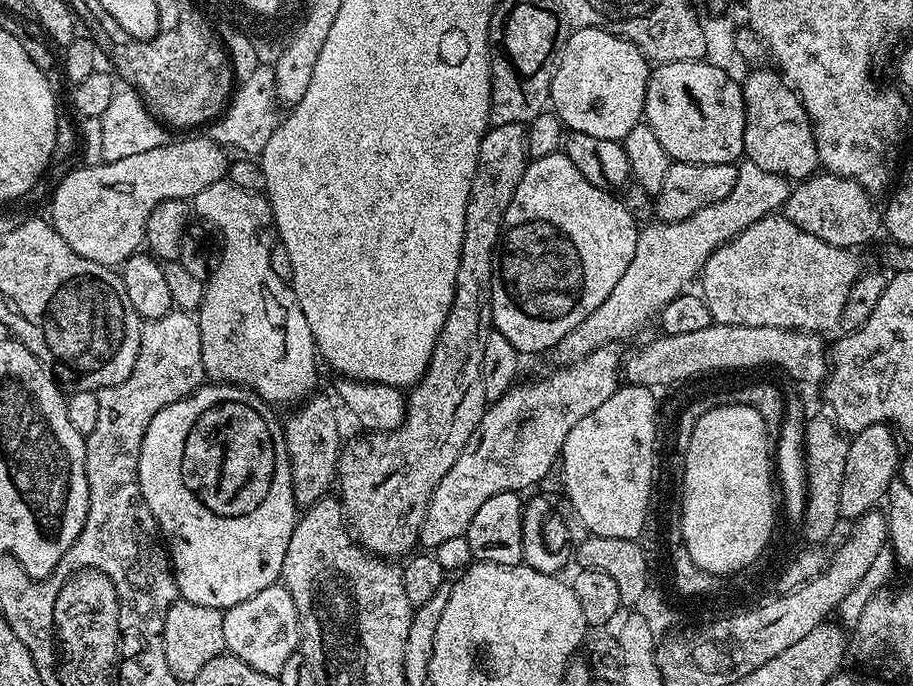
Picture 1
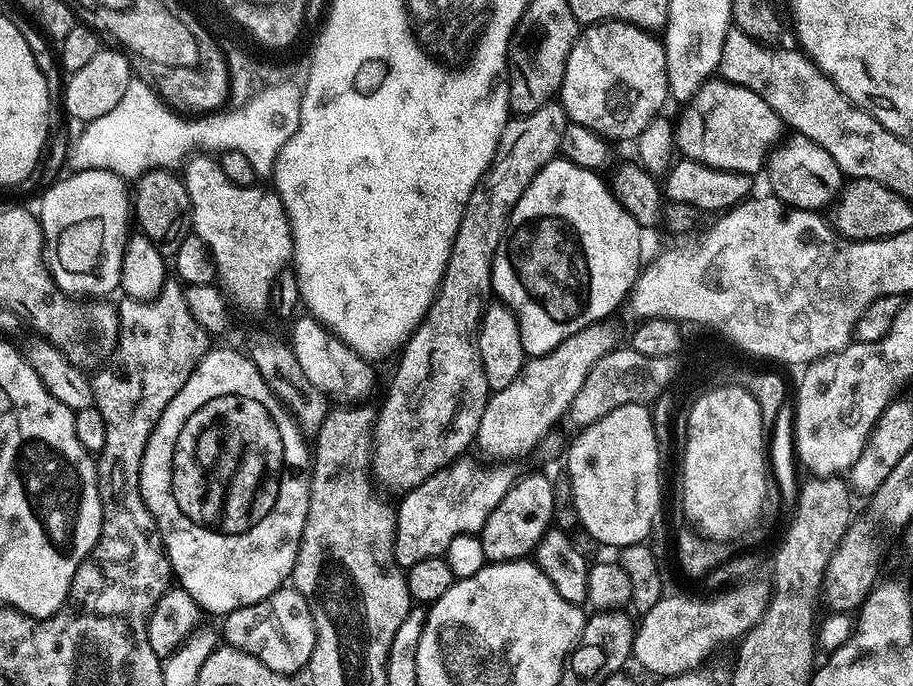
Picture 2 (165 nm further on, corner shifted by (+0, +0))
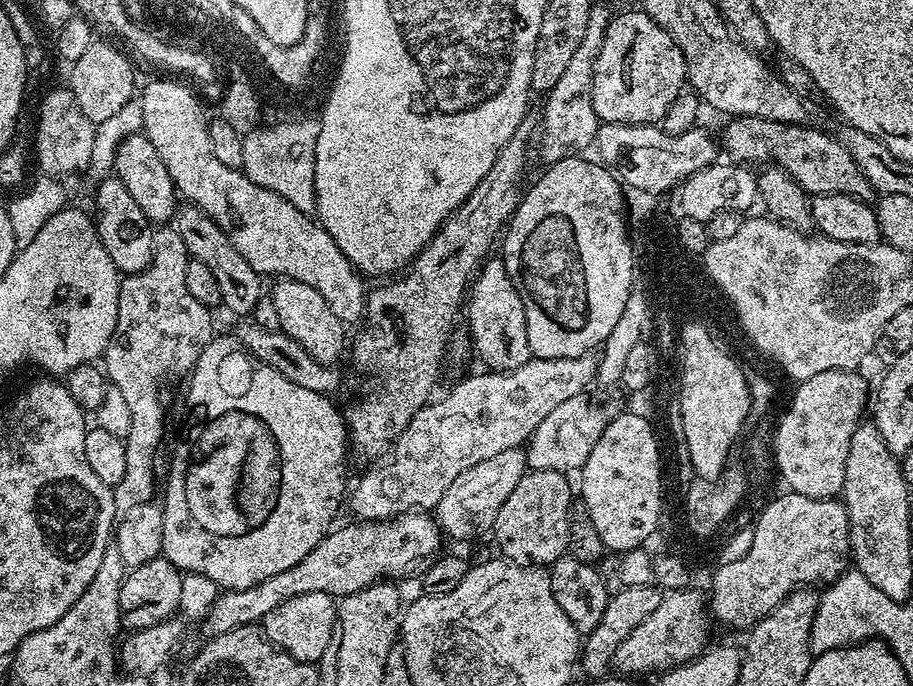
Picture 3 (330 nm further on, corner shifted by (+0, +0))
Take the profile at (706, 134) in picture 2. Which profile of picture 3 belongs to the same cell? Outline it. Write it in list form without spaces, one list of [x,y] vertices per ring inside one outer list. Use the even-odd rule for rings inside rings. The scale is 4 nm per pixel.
[[[738,116],[729,119],[727,123],[724,140],[722,136],[722,148],[732,155],[729,157],[733,161],[745,166],[764,166],[771,162],[790,174],[790,178],[794,178],[809,194],[846,194],[865,202],[873,199],[872,184],[866,174],[862,174],[858,162],[850,158],[850,150],[846,150],[846,146],[842,146],[835,135],[827,136],[804,124],[779,124],[757,116]]]

